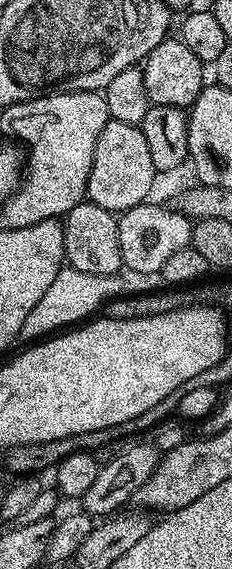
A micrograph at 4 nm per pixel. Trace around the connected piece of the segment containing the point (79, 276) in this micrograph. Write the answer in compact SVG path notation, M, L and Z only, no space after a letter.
M63 266L60 274L56 274L56 279L52 281L52 286L48 286L48 291L41 296L40 302L36 302L32 314L28 314L28 318L24 318L21 339L26 342L41 341L59 330L66 330L71 326L78 326L89 321L97 313L94 312L97 308L99 311L106 301L114 299L115 296L137 292L157 292L162 287L161 272L101 276L100 274L84 274L75 268Z

